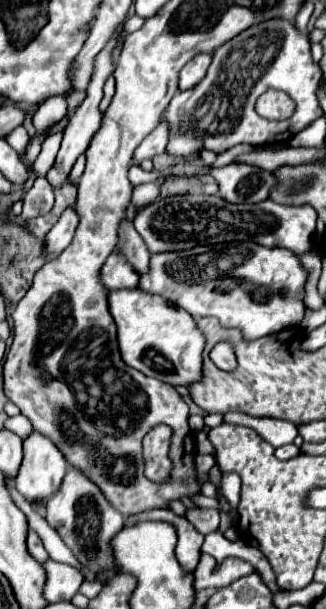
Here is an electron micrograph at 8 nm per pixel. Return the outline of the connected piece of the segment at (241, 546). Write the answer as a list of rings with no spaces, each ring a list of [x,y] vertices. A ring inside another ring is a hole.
[[[214,530],[212,534],[206,534],[206,536],[204,536],[202,552],[212,554],[216,560],[224,560],[226,556],[242,558],[242,560],[250,562],[254,568],[258,568],[258,572],[262,574],[266,586],[268,586],[272,592],[278,592],[278,590],[280,590],[280,588],[276,586],[274,572],[272,572],[272,568],[268,566],[268,560],[264,558],[264,554],[260,554],[256,548],[252,548],[252,546],[248,546],[248,544],[244,544],[244,542],[228,542],[228,540],[224,540],[224,536],[222,536],[220,530]]]

